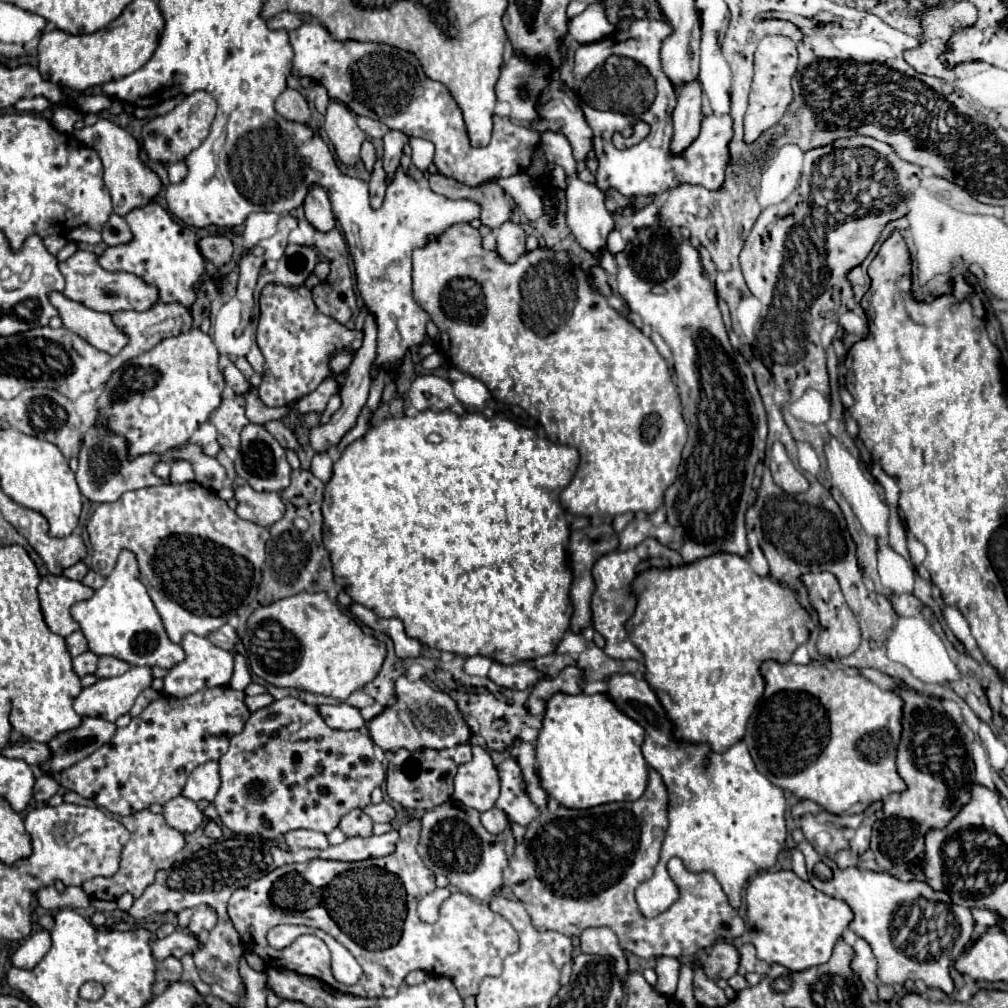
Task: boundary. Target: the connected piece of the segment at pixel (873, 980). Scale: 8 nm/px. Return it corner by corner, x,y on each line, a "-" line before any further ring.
858,938
852,944
852,948
856,952
856,958
852,960
852,968
858,972
858,976
866,988
866,992
870,994
872,1002
876,1002
878,1000
878,984
880,984
878,976
876,976
876,970
878,970
876,958
874,958
870,946
862,938

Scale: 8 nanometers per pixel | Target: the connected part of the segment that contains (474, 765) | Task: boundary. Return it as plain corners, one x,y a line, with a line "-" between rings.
474,746
472,754
470,762
458,766
458,774
454,778
454,798
468,808
486,812
500,796
498,770
484,748

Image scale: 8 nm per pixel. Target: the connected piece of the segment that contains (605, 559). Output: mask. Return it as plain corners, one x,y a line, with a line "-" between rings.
646,538
636,548
608,552
594,564
592,576
594,576
595,591
594,596
592,596
592,628
598,634
604,636
604,640
606,640
604,652
610,658
616,658
616,660
628,660
628,658
642,660
642,652
628,638
626,624
634,616
634,608
636,608
636,602
638,602
634,592
632,592
632,580
636,576
636,566
642,560
650,558
650,556
680,556
680,554
672,552
668,546
660,544
656,538

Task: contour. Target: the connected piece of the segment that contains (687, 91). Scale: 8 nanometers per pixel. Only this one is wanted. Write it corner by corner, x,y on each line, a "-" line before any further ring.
692,80
682,84
678,88
678,106
672,112
674,118
674,140
670,146
672,154
680,154
698,136
702,120
700,106
702,106
700,82

